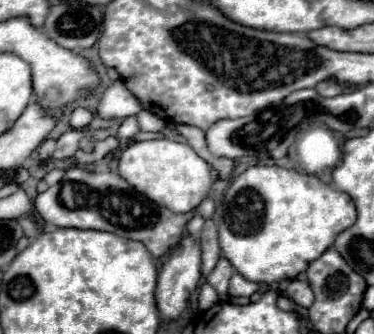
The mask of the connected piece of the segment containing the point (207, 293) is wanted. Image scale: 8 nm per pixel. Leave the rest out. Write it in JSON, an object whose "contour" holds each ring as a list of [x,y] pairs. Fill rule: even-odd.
{"contour":[[[202,283],[200,295],[198,295],[198,309],[200,309],[200,311],[206,311],[206,309],[210,309],[216,301],[218,301],[218,293],[216,293],[208,283]]]}

